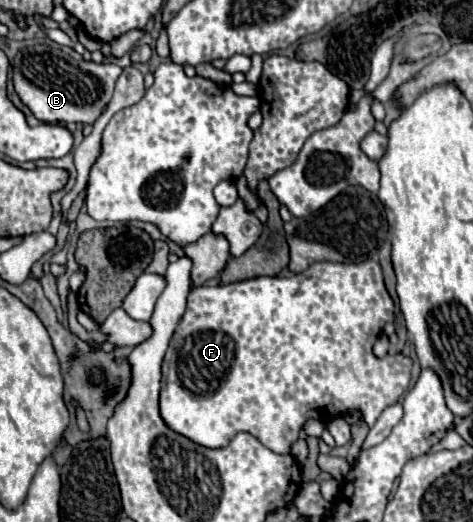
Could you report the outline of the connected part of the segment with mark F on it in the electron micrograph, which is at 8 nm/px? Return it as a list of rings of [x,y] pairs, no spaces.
[[[364,260],[360,264],[334,264],[334,262],[314,262],[308,270],[294,274],[290,278],[278,278],[278,276],[260,276],[250,280],[240,280],[232,284],[220,284],[220,286],[200,286],[192,288],[188,296],[188,308],[174,330],[174,336],[170,340],[170,346],[164,356],[162,364],[162,390],[160,390],[160,414],[164,422],[178,434],[194,440],[196,444],[208,446],[208,448],[222,448],[226,446],[238,432],[250,432],[256,436],[266,448],[278,454],[288,454],[292,444],[298,440],[300,430],[308,420],[334,420],[338,416],[346,416],[348,412],[356,410],[362,414],[364,422],[372,426],[380,412],[402,398],[404,390],[410,386],[410,372],[412,372],[412,360],[400,352],[394,352],[390,356],[378,358],[372,352],[372,346],[386,326],[386,322],[392,322],[394,316],[394,302],[390,294],[384,288],[382,280],[382,268],[376,260]]]

